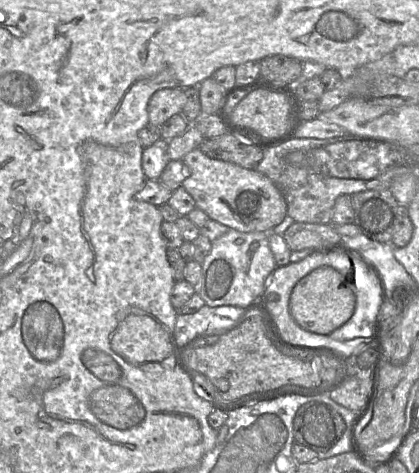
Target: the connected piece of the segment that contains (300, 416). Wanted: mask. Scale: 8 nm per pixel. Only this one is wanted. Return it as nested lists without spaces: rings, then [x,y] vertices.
[[[322,401],[303,404],[296,412],[293,421],[295,442],[317,453],[331,449],[345,430],[346,423],[342,416]]]

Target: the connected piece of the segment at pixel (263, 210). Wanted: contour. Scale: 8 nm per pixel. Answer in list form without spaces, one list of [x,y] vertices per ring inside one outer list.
[[[199,148],[190,151],[181,160],[190,168],[190,175],[181,186],[192,196],[196,207],[210,219],[240,232],[269,233],[287,216],[287,204],[281,191],[256,169],[210,158]]]

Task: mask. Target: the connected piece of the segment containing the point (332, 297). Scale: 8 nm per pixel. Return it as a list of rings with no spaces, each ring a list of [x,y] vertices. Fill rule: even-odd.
[[[321,266],[301,278],[294,286],[289,301],[289,311],[303,329],[329,335],[344,325],[355,310],[355,294],[346,279],[334,268]]]

